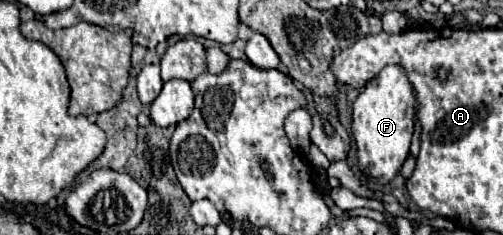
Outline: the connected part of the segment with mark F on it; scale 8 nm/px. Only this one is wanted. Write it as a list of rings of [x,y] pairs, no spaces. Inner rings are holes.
[[[388,65],[376,75],[364,91],[354,101],[354,115],[352,115],[352,135],[356,141],[356,159],[358,165],[364,167],[364,173],[374,179],[384,179],[384,183],[390,183],[402,169],[408,153],[410,153],[410,139],[414,133],[414,89],[400,65]]]

